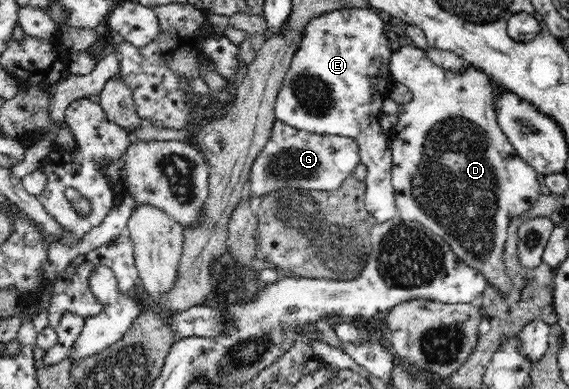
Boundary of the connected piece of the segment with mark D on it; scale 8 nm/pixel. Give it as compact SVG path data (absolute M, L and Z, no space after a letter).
M410 45L400 47L393 53L389 62L389 71L395 82L406 85L412 93L412 100L408 104L399 104L398 120L388 130L393 164L391 179L398 217L404 221L416 221L421 226L432 230L450 245L450 248L461 262L472 266L478 273L484 274L489 285L493 286L498 292L503 292L503 294L510 292L512 290L512 280L511 276L507 274L507 266L505 266L505 259L503 258L508 228L514 218L525 214L538 203L541 194L545 192L545 187L541 181L541 176L535 171L535 168L532 168L532 165L522 160L522 157L515 151L515 148L510 144L507 136L502 132L497 123L495 105L493 103L494 98L492 97L494 96L492 78L482 73L482 71L476 70L476 67L469 66L469 64L465 64L464 68L459 71L443 69L435 63L430 52Z

